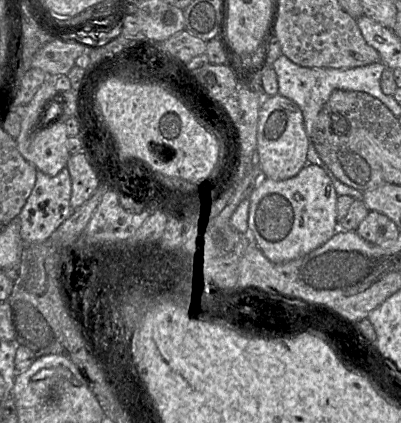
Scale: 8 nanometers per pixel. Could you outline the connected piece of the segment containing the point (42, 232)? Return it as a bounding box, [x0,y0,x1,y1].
[19,167,72,244]

